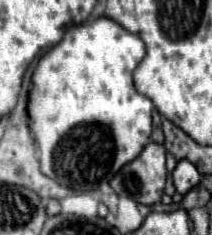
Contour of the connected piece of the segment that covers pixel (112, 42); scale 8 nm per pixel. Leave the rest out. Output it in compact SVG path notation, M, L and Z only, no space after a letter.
M105 16L69 28L65 38L43 54L31 76L33 88L29 90L27 112L33 138L39 146L39 166L47 178L71 190L95 190L101 182L109 182L149 144L153 104L133 86L133 70L143 56L145 44L141 38Z

